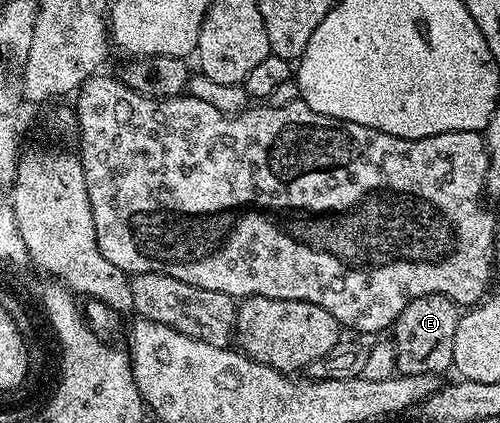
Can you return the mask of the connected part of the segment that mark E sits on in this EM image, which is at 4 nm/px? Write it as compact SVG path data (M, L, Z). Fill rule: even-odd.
M427 294L409 303L391 329L391 339L397 348L397 372L402 376L427 374L440 377L441 372L450 371L453 368L455 330L462 315L457 303L439 294Z

